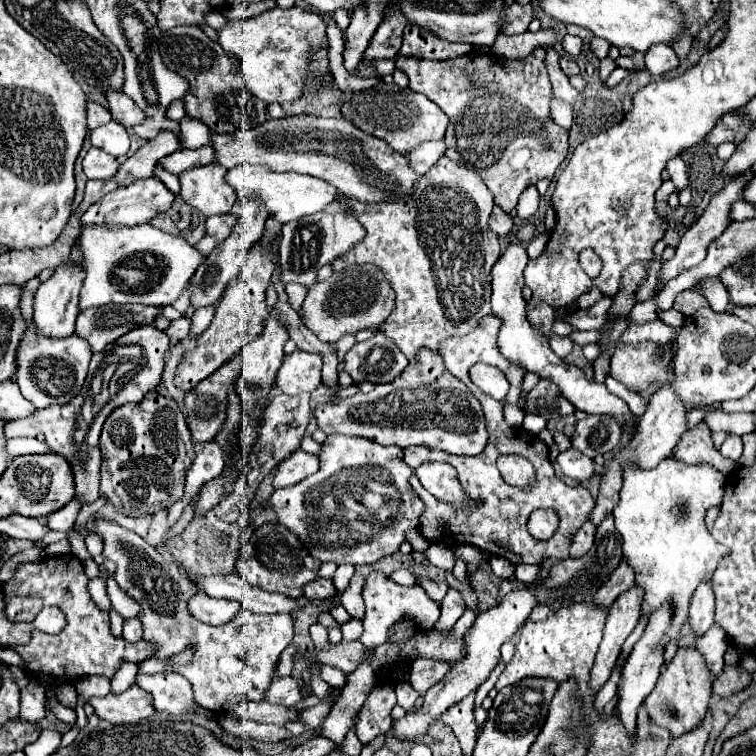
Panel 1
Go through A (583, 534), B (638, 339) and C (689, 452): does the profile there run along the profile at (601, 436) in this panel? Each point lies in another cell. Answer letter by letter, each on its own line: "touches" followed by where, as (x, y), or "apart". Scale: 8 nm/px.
A: apart
B: apart
C: apart

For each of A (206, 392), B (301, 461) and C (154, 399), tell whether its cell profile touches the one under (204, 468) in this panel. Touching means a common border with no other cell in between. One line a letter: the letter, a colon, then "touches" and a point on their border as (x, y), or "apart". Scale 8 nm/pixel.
A: touches (207, 442)
B: apart
C: touches (184, 479)

